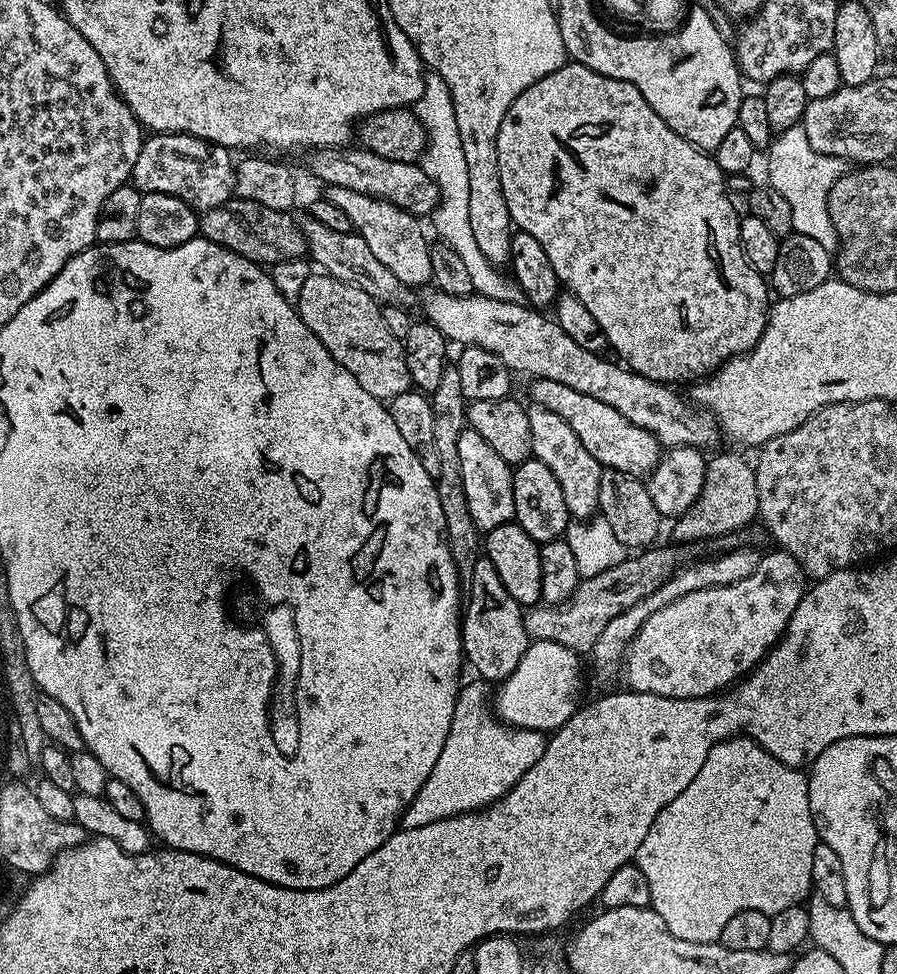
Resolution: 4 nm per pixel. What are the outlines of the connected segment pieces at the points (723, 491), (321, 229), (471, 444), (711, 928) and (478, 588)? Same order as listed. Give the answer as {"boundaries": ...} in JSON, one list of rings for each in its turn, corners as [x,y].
{"boundaries":[[[[720,452],[706,463],[702,494],[698,494],[694,506],[673,523],[676,525],[672,528],[672,540],[708,540],[711,536],[724,536],[746,527],[751,520],[755,521],[759,511],[755,467],[736,452]]],[[[311,218],[305,219],[302,227],[304,237],[308,243],[308,256],[317,264],[317,269],[323,270],[327,275],[338,278],[350,286],[358,286],[358,290],[366,290],[370,298],[374,298],[381,306],[408,306],[411,302],[411,289],[408,285],[398,282],[378,258],[366,246],[366,238],[362,238],[355,230],[350,232],[339,232],[330,230],[330,226],[322,226],[322,222]]],[[[467,427],[462,438],[458,438],[458,466],[462,470],[460,485],[466,490],[466,506],[470,508],[474,526],[486,534],[509,523],[514,517],[513,465],[507,464],[475,430]]],[[[741,734],[718,742],[712,747],[710,754],[706,754],[706,762],[702,762],[702,770],[698,770],[698,774],[694,774],[690,786],[686,786],[686,790],[682,790],[682,794],[678,794],[678,798],[674,798],[674,802],[670,802],[658,814],[658,818],[654,818],[654,826],[650,826],[650,831],[646,833],[646,839],[642,841],[642,846],[638,846],[634,864],[640,868],[646,876],[646,881],[649,882],[649,905],[661,916],[662,922],[666,922],[666,930],[670,930],[670,934],[674,934],[674,938],[682,938],[686,942],[710,944],[719,941],[726,922],[730,922],[730,918],[734,918],[734,914],[742,914],[742,910],[758,910],[772,917],[795,904],[803,905],[813,891],[812,871],[814,870],[814,850],[817,843],[814,818],[810,814],[807,775],[801,769],[791,768],[778,762],[778,758],[774,758],[774,754],[762,750],[762,746],[755,740],[750,740]]],[[[486,558],[474,562],[474,574],[466,581],[466,603],[462,608],[460,640],[464,643],[465,661],[484,682],[499,682],[522,662],[530,643],[524,625],[525,609],[502,586],[498,570]]]]}

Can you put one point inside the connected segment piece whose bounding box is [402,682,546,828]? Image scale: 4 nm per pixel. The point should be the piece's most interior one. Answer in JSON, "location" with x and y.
{"location":[483,758]}

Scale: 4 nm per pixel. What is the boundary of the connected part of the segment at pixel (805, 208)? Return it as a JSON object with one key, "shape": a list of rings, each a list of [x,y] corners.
{"shape":[[[802,126],[786,129],[773,139],[766,149],[768,155],[767,183],[790,205],[794,217],[793,232],[806,234],[806,238],[814,238],[814,242],[826,246],[826,250],[835,253],[840,247],[840,236],[834,230],[834,222],[830,218],[830,190],[840,176],[846,171],[845,161],[836,156],[818,154],[814,146],[810,146],[810,138],[806,138],[806,130]]]}

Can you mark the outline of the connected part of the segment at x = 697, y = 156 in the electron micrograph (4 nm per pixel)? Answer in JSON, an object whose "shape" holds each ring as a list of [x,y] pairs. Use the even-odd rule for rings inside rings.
{"shape":[[[565,62],[558,70],[554,70],[554,74],[546,74],[546,78],[534,82],[534,86],[530,86],[525,92],[518,94],[518,98],[514,98],[514,102],[510,106],[510,110],[506,110],[506,118],[502,118],[502,126],[498,130],[496,157],[498,158],[498,174],[502,178],[502,194],[506,198],[506,210],[510,210],[513,225],[519,231],[538,238],[542,250],[546,250],[546,258],[550,258],[550,266],[554,266],[554,274],[560,279],[561,285],[567,291],[573,292],[586,305],[586,310],[590,310],[590,314],[594,314],[594,318],[598,318],[598,326],[602,326],[602,330],[608,339],[608,348],[611,351],[616,351],[617,354],[615,353],[615,355],[633,372],[642,374],[651,380],[656,380],[659,384],[680,386],[683,380],[695,382],[704,379],[706,376],[711,376],[721,364],[731,360],[734,356],[741,356],[742,353],[749,352],[758,342],[758,338],[762,338],[762,330],[766,330],[766,322],[770,311],[770,299],[768,300],[770,288],[765,277],[756,272],[754,266],[750,266],[750,262],[746,262],[746,254],[740,245],[740,216],[738,211],[736,212],[735,206],[732,205],[731,198],[733,199],[733,197],[730,195],[729,185],[726,183],[726,174],[717,166],[715,159],[709,153],[702,151],[701,148],[696,148],[690,142],[686,142],[686,138],[674,134],[674,130],[670,130],[670,126],[666,126],[666,122],[662,122],[662,118],[658,118],[658,114],[654,114],[650,102],[646,102],[646,98],[642,98],[642,94],[638,89],[630,86],[630,82],[622,82],[618,78],[606,78],[581,64]]]}

